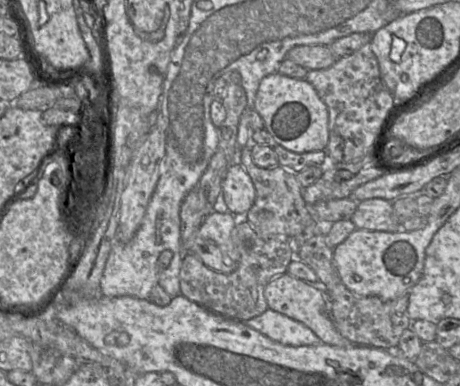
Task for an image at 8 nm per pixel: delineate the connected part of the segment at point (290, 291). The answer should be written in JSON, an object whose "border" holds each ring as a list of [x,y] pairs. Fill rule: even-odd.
{"border":[[[285,272],[274,277],[266,285],[264,297],[268,308],[303,323],[319,337],[323,344],[336,347],[353,345],[349,340],[343,337],[334,326],[327,312],[327,304],[325,303],[322,292],[314,288],[308,282]]]}

